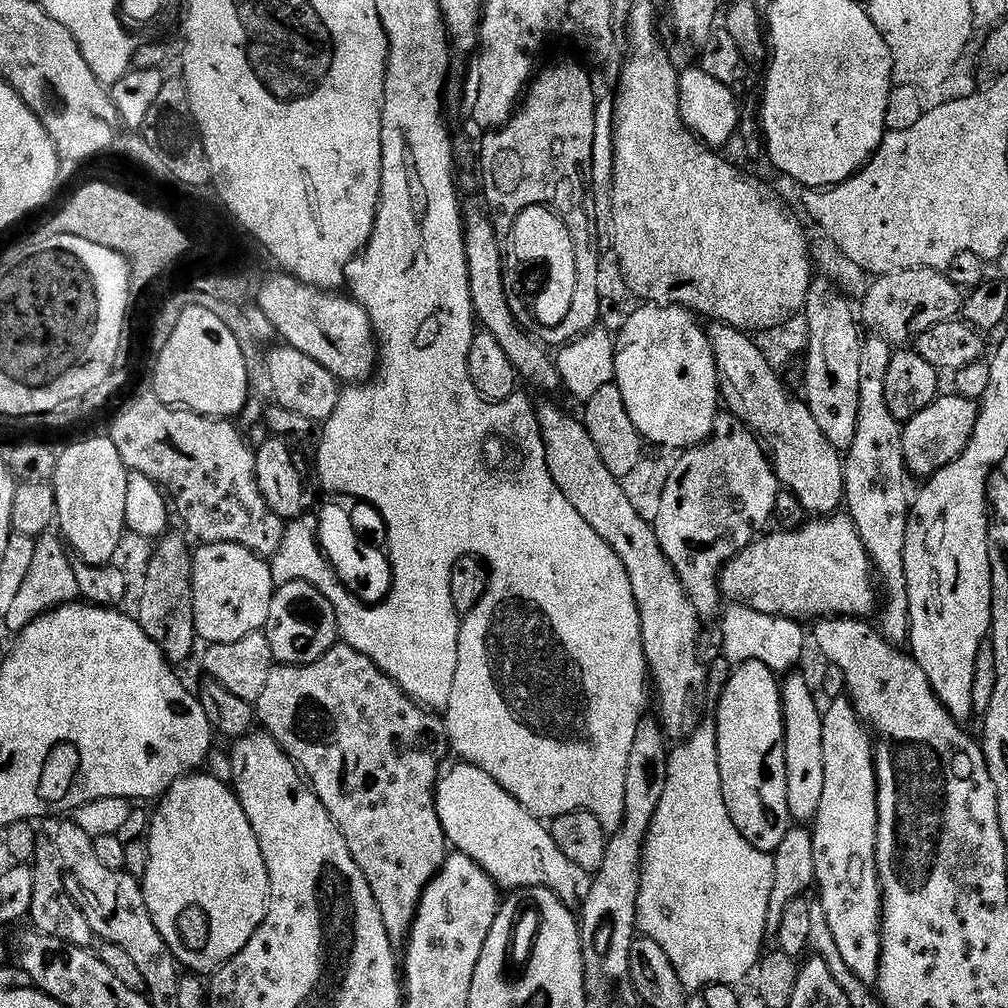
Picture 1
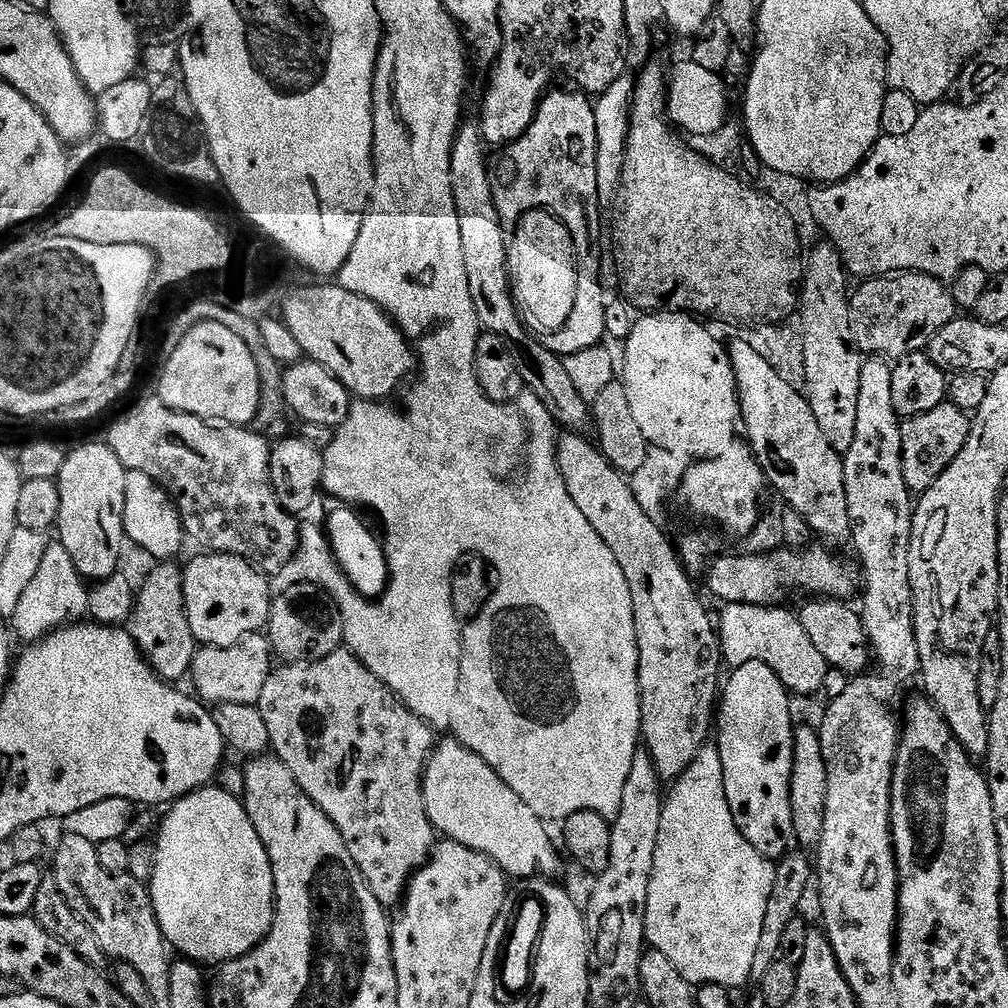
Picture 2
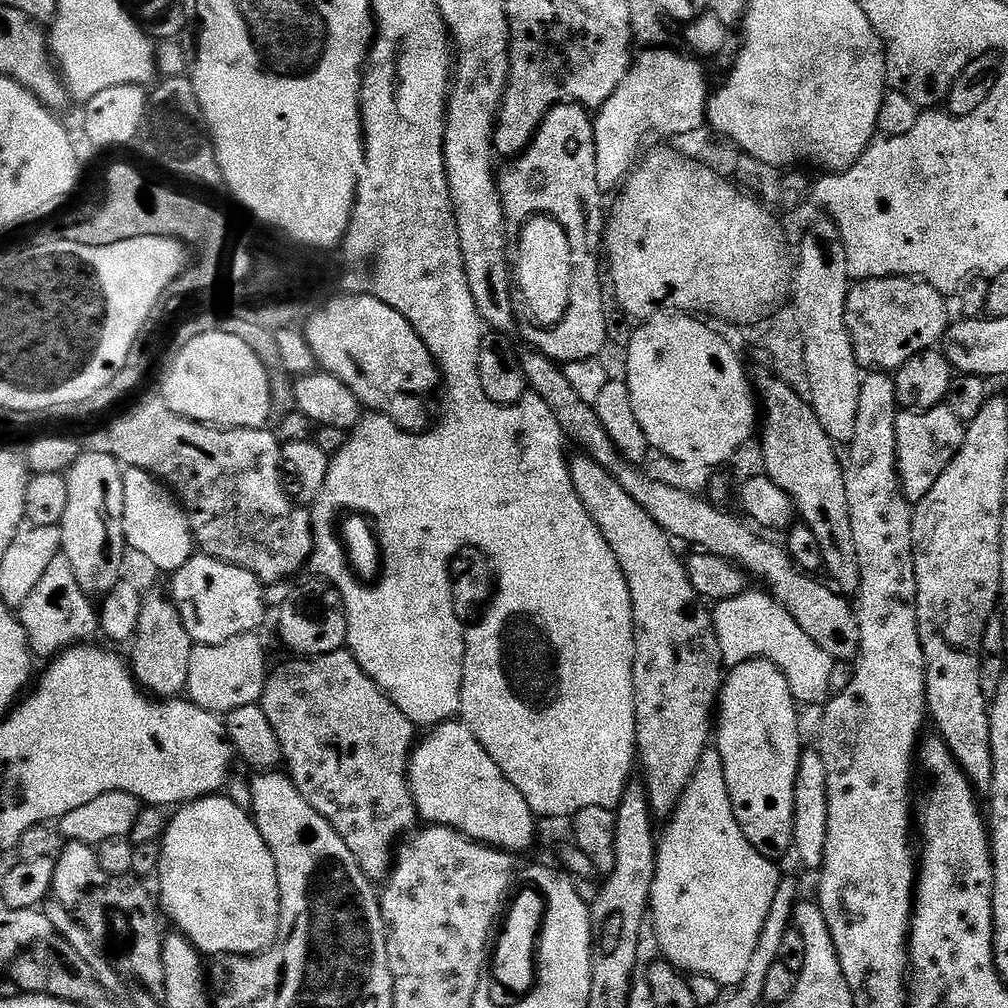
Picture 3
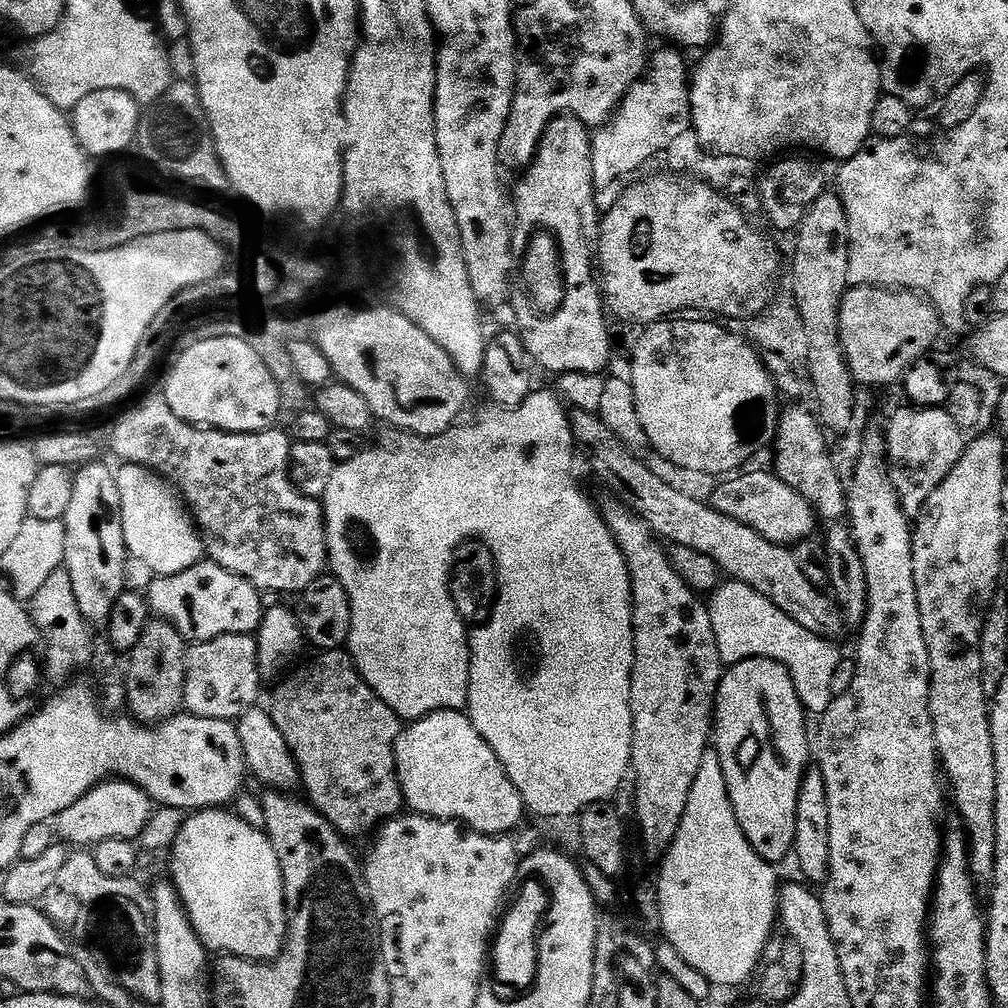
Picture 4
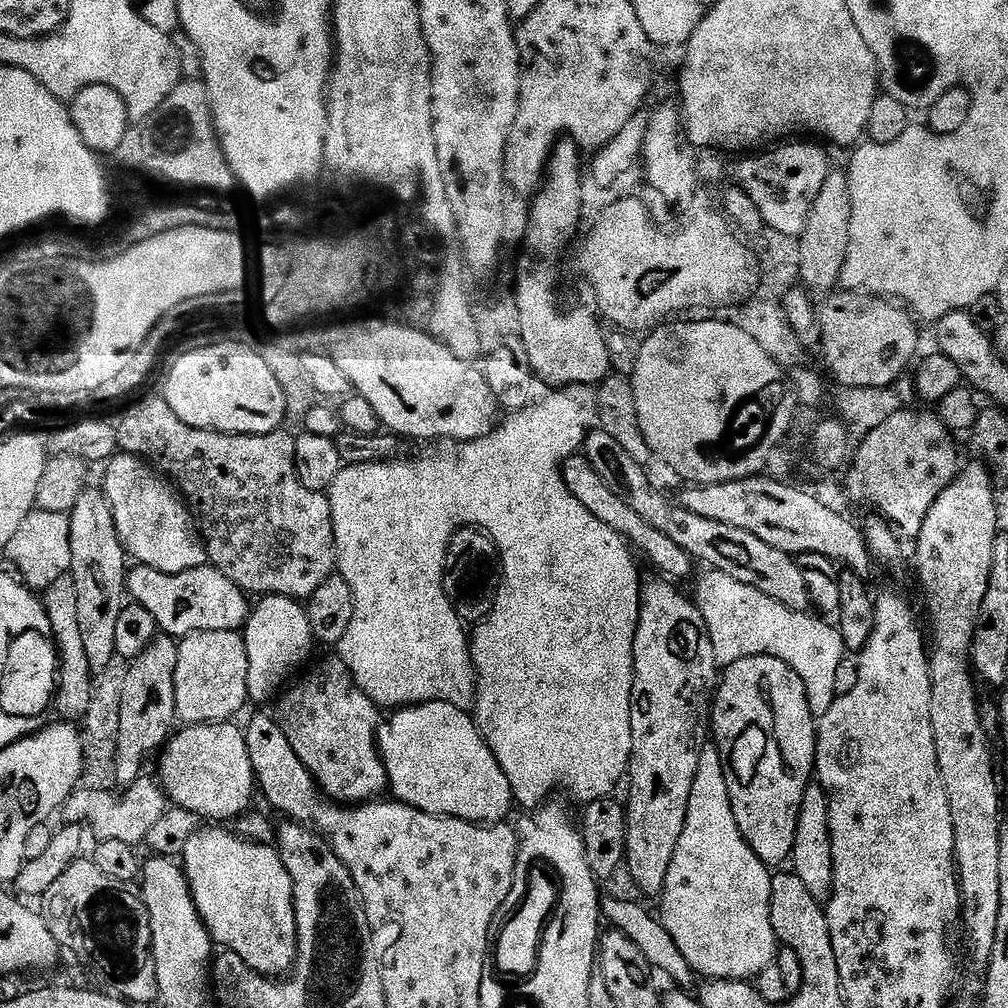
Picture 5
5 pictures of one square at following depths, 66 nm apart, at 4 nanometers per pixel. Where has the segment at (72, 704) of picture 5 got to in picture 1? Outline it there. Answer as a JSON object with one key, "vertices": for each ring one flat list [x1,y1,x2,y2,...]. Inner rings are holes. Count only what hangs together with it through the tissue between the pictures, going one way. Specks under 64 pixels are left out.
{"vertices":[[44,533,36,539,33,563,9,607,9,613,2,617,2,622,12,634,19,634,30,622,44,615,45,612,59,608,63,604,73,603,79,597,79,593,72,558,65,541,55,533]]}

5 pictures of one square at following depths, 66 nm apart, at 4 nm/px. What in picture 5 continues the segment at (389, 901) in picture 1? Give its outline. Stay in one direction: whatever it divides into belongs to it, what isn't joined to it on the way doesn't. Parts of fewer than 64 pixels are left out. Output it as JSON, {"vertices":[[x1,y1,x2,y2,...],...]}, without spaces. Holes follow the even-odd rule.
{"vertices":[[339,658,324,660,309,676,302,677,294,684,279,697,280,705,274,711,274,719,280,723,282,734,286,734,290,746,294,746,294,754,302,758,302,766,310,770,321,793,327,799,345,806,359,806,383,797,389,787,378,743,378,733,382,727,381,709,356,685,346,662]]}

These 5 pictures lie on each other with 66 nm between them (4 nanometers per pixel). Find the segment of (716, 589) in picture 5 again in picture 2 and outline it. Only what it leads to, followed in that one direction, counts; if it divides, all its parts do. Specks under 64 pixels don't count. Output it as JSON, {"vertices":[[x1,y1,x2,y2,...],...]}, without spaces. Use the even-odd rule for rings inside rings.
{"vertices":[[734,603,723,607,723,614,718,618,718,635,720,638,721,657,729,667,745,665,748,661,766,662,779,676,789,693,800,696,812,696,824,687,828,663,822,654,818,654,814,642,810,642,806,630,802,630,802,622,795,611,788,611,782,606,771,606,750,603]]}

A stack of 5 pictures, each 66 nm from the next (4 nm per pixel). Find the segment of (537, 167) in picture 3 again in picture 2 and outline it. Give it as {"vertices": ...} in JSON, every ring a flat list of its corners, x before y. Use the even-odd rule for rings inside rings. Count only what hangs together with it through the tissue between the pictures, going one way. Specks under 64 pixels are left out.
{"vertices":[[568,90,572,92,556,92,549,91,540,99,538,110,534,114,534,118,530,122,530,126,526,130,522,138,518,138,512,144,506,144,503,148,495,153,496,157,491,157,488,165,488,177,490,178,490,190,494,194,494,206,498,210,498,218,502,222,502,230,506,234,511,234,516,230,516,223,520,221,520,217,525,216,528,212,543,210,552,213,553,216,560,217,560,221,566,226,566,230,570,234,570,238,574,242,574,250,576,251,576,289,574,290,574,310,570,310,570,318,566,318,566,326,562,326,562,330,558,330,554,334,543,337,542,343,544,347,549,348,555,356,565,358,570,355,578,354,579,351,595,348,601,343,600,340,604,336,604,331,609,331,610,324,610,308,604,305,604,288,600,285,600,211,602,205,599,200,598,183,597,183,597,151,598,137,597,127,595,125,595,110,593,101,589,99,585,93,579,90]]}

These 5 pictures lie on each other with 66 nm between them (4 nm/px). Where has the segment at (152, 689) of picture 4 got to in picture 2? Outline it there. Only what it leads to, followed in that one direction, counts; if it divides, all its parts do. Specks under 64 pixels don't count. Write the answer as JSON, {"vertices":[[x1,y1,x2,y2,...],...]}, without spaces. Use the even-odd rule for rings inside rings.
{"vertices":[[160,562,157,568,144,580,144,585,139,585,136,594,136,609,132,611,130,631,136,639,136,645,140,648,145,660,163,680,169,682,180,682,192,671,192,663,198,651,198,645,194,634,190,630,190,618,186,614,186,598,184,597,184,574,181,565,176,562]]}

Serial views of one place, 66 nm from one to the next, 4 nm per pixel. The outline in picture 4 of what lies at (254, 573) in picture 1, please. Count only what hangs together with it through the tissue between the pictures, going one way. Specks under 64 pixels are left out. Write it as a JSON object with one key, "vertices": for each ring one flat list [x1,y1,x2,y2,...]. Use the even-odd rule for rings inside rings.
{"vertices":[[201,562,190,566,190,570,182,570,182,574,173,576,161,576,153,579,153,584,146,591,146,599,149,609,159,619,167,620,174,625,184,636,185,641,199,642,213,640,226,634,242,634,247,636,255,633,260,627,260,620,266,611,265,605,260,605,261,593,250,582,246,582,238,574,226,570,222,566,211,562]]}

